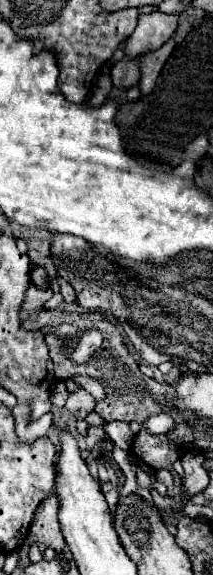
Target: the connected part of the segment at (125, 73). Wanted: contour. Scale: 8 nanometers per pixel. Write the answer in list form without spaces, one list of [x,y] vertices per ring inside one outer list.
[[[121,59],[111,69],[111,81],[117,89],[131,89],[139,83],[139,61],[137,59]]]

